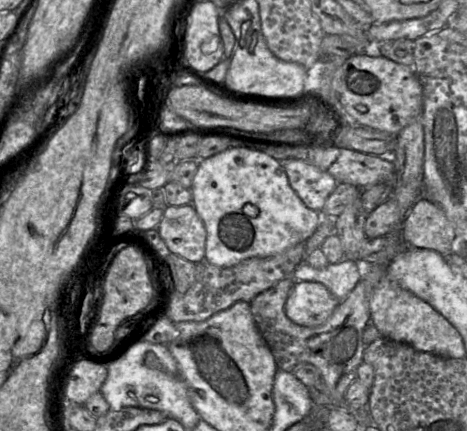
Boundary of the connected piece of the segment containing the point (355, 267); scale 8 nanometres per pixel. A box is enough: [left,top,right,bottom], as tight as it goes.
[292,259,363,302]

